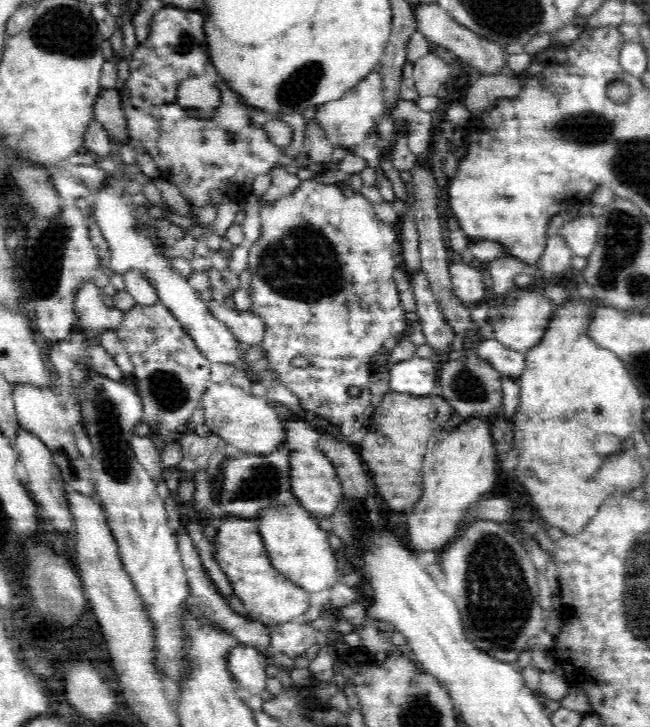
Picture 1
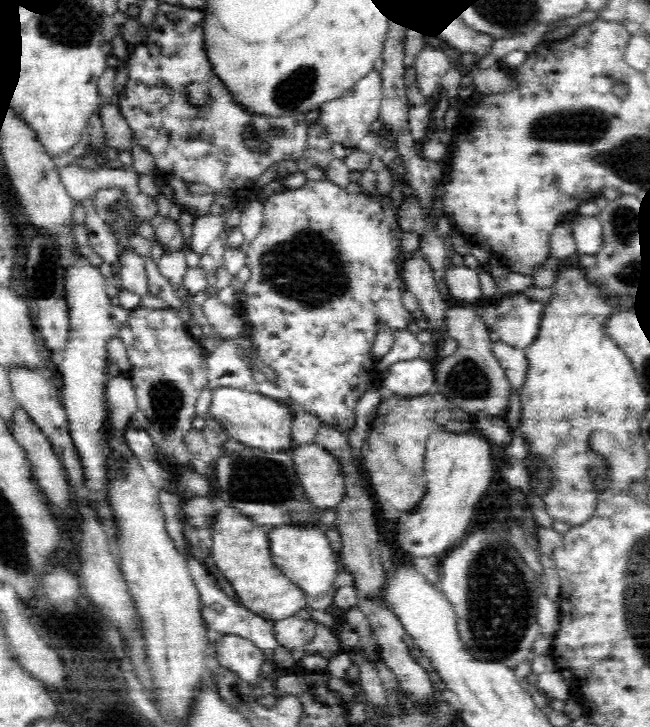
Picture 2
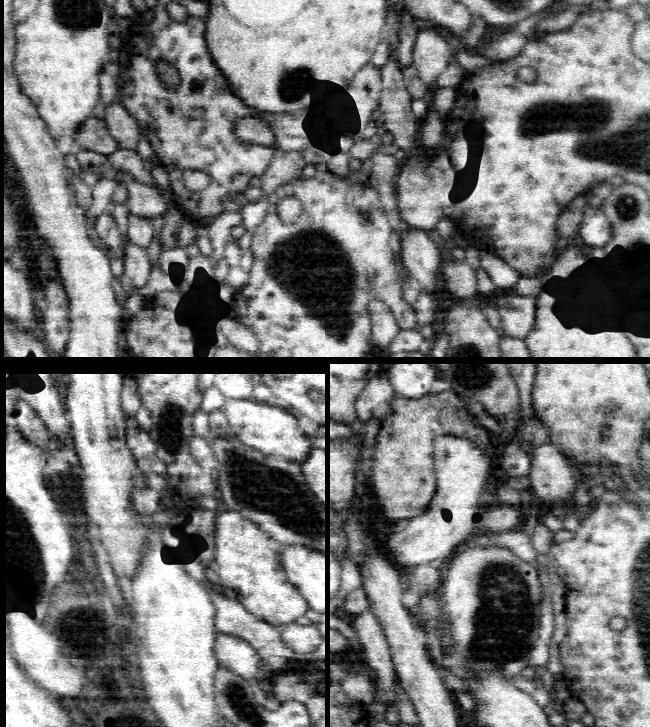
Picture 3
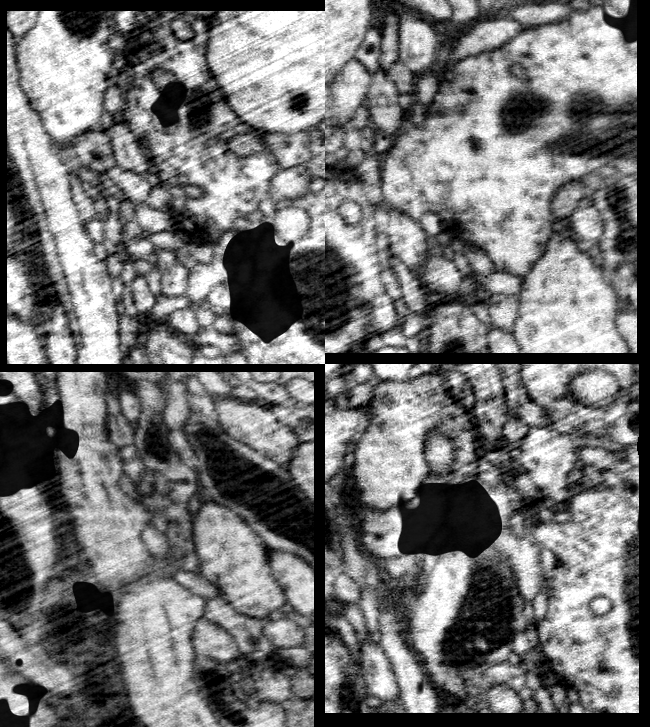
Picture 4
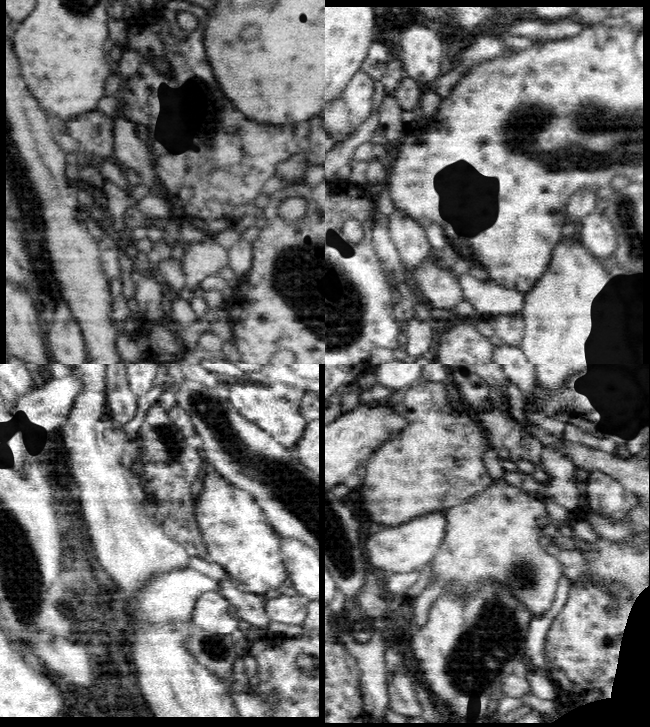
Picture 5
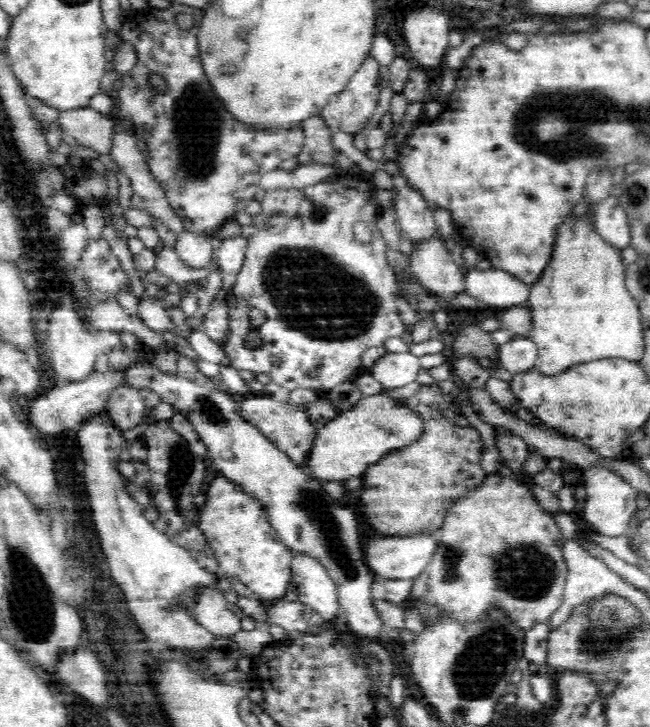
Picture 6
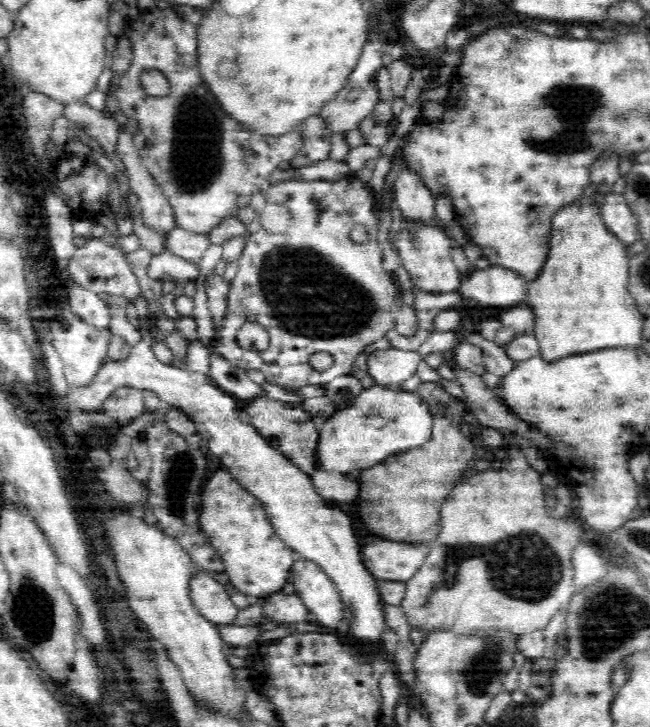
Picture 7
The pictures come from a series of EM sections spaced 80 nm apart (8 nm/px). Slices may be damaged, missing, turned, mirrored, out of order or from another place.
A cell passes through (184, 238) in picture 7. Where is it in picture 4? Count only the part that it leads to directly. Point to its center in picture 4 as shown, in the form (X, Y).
(217, 271)

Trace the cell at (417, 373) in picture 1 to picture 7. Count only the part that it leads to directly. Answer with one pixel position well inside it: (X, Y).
(387, 366)

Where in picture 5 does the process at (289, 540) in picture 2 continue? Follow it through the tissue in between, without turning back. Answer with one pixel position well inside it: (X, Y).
(309, 575)

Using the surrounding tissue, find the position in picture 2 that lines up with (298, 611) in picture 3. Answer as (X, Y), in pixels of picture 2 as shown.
(292, 601)

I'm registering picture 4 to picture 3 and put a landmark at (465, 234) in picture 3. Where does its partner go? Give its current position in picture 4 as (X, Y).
(451, 230)

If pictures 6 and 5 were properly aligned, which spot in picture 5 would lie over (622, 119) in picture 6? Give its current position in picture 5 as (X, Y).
(614, 126)

